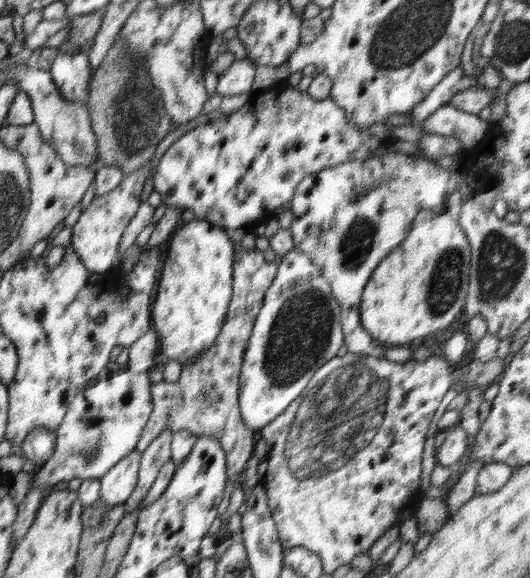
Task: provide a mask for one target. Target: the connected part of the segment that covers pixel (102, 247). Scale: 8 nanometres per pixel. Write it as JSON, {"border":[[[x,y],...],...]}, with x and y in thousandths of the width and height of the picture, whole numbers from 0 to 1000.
{"border":[[[270,284],[262,294],[236,304],[209,332],[179,339],[136,391],[136,427],[168,471],[198,471],[226,457],[221,427],[236,394],[264,358],[262,343],[281,298],[279,284]]]}

